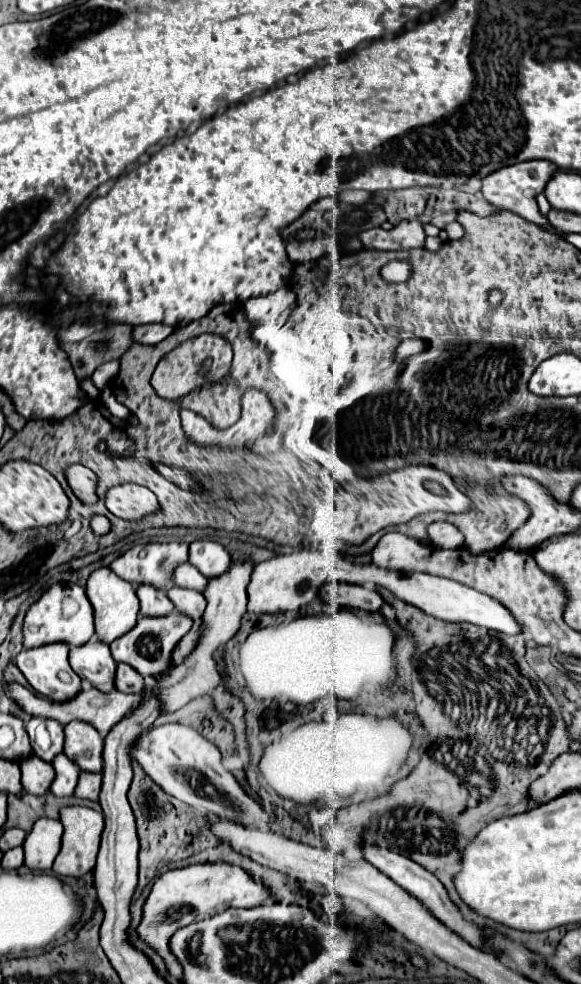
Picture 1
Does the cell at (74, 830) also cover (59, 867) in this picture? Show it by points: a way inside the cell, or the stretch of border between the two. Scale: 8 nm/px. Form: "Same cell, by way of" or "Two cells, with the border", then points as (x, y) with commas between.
Same cell, by way of (66, 849)

